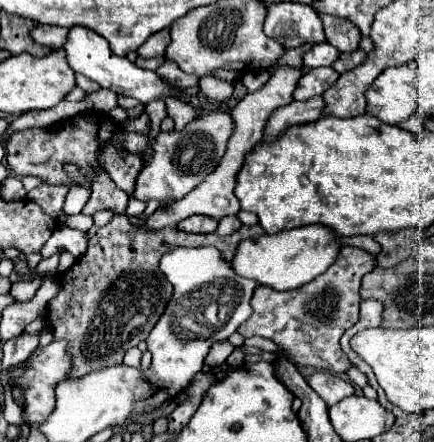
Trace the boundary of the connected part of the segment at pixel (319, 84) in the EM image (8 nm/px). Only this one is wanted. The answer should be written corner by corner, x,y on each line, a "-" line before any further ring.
319,67
319,69
311,69
309,73
305,73
299,83
297,89
293,93
293,99
297,101
307,101
311,97
323,95
325,89
329,89
335,81
337,81
339,73
333,67

